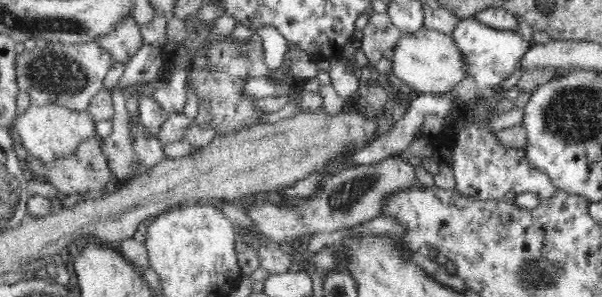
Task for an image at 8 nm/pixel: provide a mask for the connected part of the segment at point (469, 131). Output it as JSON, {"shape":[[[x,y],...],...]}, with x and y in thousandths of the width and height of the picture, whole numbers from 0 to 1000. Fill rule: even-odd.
{"shape":[[[791,54],[766,64],[749,121],[766,178],[767,205],[772,205],[774,263],[746,306],[756,337],[749,340],[751,360],[744,370],[744,391],[736,394],[739,421],[729,465],[719,468],[716,492],[723,505],[733,485],[739,485],[741,471],[746,498],[751,498],[749,562],[757,636],[772,660],[799,677],[836,670],[846,646],[889,646],[895,653],[897,673],[912,670],[924,643],[912,589],[885,566],[872,532],[872,508],[859,512],[859,498],[847,502],[836,488],[826,444],[819,444],[814,428],[816,397],[829,387],[821,360],[839,333],[834,330],[836,306],[831,303],[831,286],[852,249],[854,229],[872,195],[879,145],[872,141],[860,108],[837,108],[802,84]],[[797,354],[806,364],[806,401],[794,397],[801,384],[789,380]]]}

